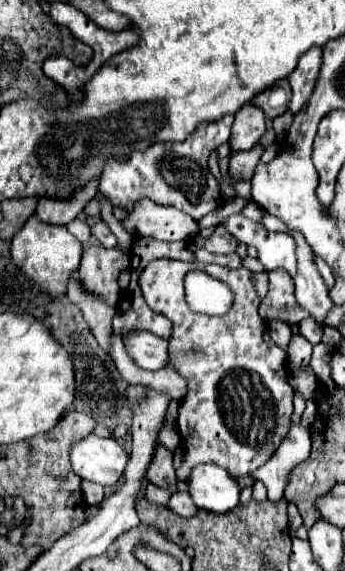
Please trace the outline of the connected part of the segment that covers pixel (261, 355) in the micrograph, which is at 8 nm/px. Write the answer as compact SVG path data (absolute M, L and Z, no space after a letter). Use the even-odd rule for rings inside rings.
M153 260L139 278L145 302L153 312L167 316L173 322L173 338L169 340L169 356L173 368L187 378L189 392L179 408L177 430L181 434L183 446L183 462L177 468L177 478L185 482L191 470L197 464L213 462L225 468L231 476L245 476L249 474L249 466L261 466L261 460L271 458L277 446L289 432L291 426L291 412L293 412L293 388L287 382L287 368L285 358L287 352L279 348L265 326L265 320L257 314L261 298L251 280L251 272L247 268L229 270L217 264L201 264L201 262L181 262L181 260ZM191 270L201 270L215 280L225 282L233 292L233 306L225 316L207 316L197 314L187 308L185 302L185 288L183 280L185 274Z

